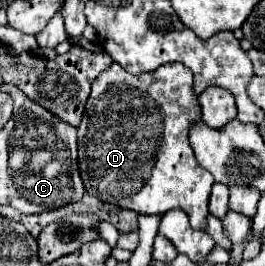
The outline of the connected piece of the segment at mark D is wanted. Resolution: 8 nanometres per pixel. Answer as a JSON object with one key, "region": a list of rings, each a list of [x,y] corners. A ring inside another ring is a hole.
{"region":[[[112,63],[92,83],[82,123],[78,127],[80,175],[90,195],[136,213],[160,215],[180,207],[190,217],[194,229],[206,231],[208,197],[214,177],[198,165],[188,141],[188,127],[200,121],[200,105],[192,89],[192,71],[182,63],[166,63],[156,71],[132,75]]]}

